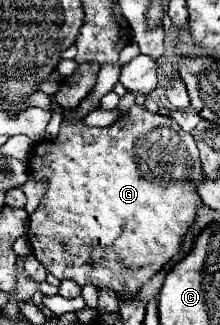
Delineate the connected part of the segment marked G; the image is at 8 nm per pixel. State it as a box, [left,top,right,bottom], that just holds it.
[28,106,202,298]

